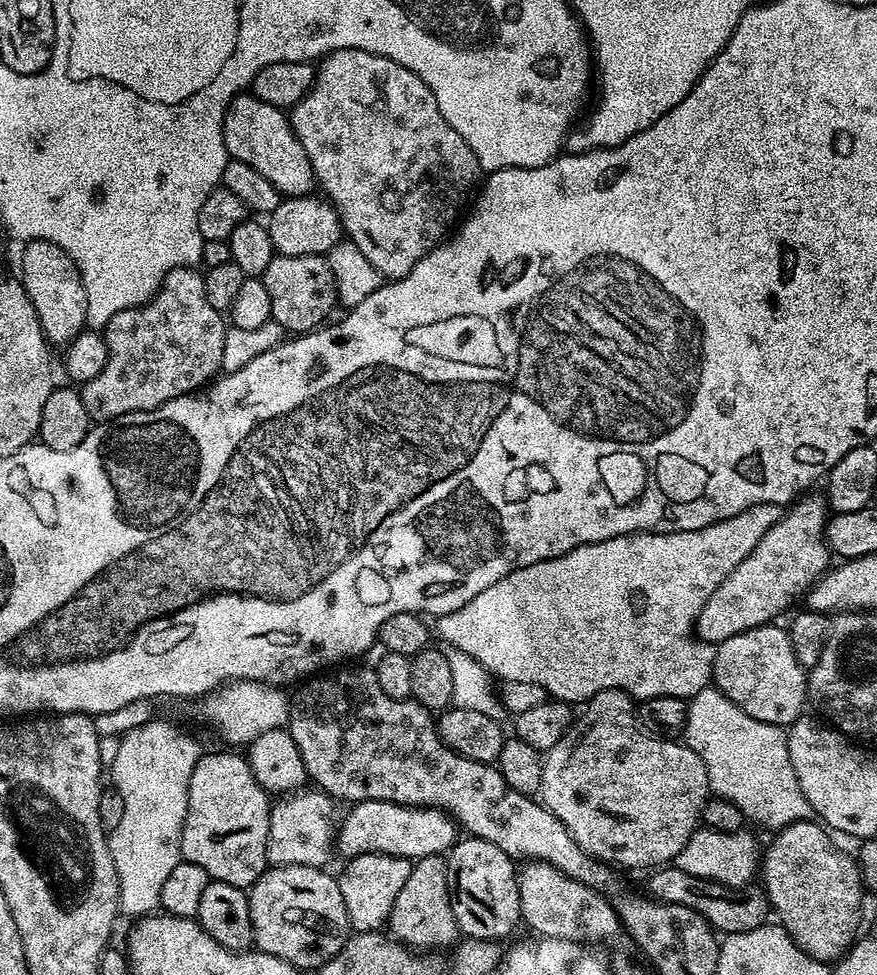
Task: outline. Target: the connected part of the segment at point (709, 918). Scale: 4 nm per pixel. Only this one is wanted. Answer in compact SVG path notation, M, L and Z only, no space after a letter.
M661 866L651 873L648 880L647 895L654 900L661 900L663 904L673 904L674 906L686 906L697 912L707 924L711 924L713 929L720 934L731 934L734 932L745 932L754 930L758 925L765 923L769 915L770 905L763 887L745 886L743 888L728 888L724 884L716 884L713 880L703 880L694 874L686 874L686 870L678 870L674 866Z

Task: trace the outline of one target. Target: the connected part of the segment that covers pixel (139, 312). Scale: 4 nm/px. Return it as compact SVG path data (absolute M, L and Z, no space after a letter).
M195 267L175 268L165 274L159 290L138 308L122 310L102 330L108 357L98 378L90 378L79 394L93 421L113 420L126 414L154 410L166 402L205 387L222 369L225 317L206 298L204 277Z

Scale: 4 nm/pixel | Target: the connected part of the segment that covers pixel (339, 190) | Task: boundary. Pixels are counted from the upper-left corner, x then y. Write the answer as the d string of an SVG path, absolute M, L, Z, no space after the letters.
M338 50L323 57L316 68L316 81L312 83L312 89L291 108L290 119L298 142L302 142L302 150L306 150L306 158L310 158L319 191L327 197L340 216L343 235L352 240L354 246L362 250L362 258L366 258L366 262L370 262L370 266L374 266L374 270L378 270L381 277L389 281L408 276L417 262L449 235L450 229L457 223L456 215L468 196L468 188L477 187L476 175L481 175L482 172L474 150L466 146L466 138L462 138L462 134L458 134L458 130L454 130L454 126L450 126L450 122L442 118L442 110L438 110L436 95L432 93L430 86L426 86L426 82L422 82L418 74L406 70L406 66L398 66L398 62L370 54L366 50Z

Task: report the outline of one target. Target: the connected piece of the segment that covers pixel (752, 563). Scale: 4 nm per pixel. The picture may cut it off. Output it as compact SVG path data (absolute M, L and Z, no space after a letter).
M812 495L799 497L780 520L762 534L762 542L734 566L726 582L710 594L696 619L694 635L697 640L715 646L726 642L726 638L734 638L734 634L773 623L779 612L786 611L799 596L801 599L806 590L829 571L830 553L824 538L824 525L830 509L823 495Z

